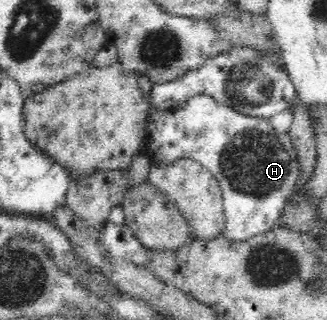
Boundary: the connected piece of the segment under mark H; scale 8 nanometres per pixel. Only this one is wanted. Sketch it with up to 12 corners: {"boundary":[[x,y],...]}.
{"boundary":[[209,96],[151,108],[146,155],[194,159],[223,237],[278,225],[301,173],[290,135]]}

